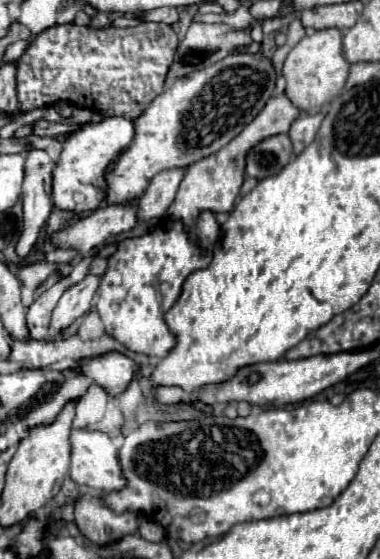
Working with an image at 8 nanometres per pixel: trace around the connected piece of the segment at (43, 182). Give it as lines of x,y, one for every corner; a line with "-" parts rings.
29,149
25,157
23,179
23,235
17,243
17,255
25,259
39,237
41,227
49,219
51,203
51,171
55,163
43,149

